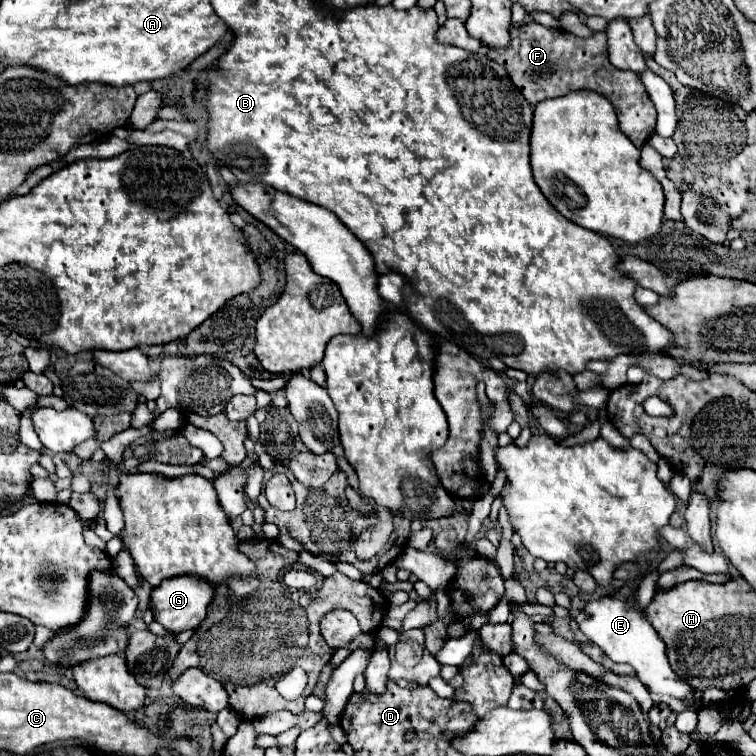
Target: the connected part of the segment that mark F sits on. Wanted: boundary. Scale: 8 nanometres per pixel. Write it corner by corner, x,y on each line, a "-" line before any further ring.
530,22
526,26
512,26
510,44
498,50
486,48
486,54
490,60
506,68
510,80
530,104
564,96
572,90
592,90
612,102
620,120
620,130
632,144
636,144
636,148
642,148
642,144
646,144
654,134
656,108
648,98
638,74
618,70
610,64
604,32
594,32
590,38
578,38
566,30
554,30

